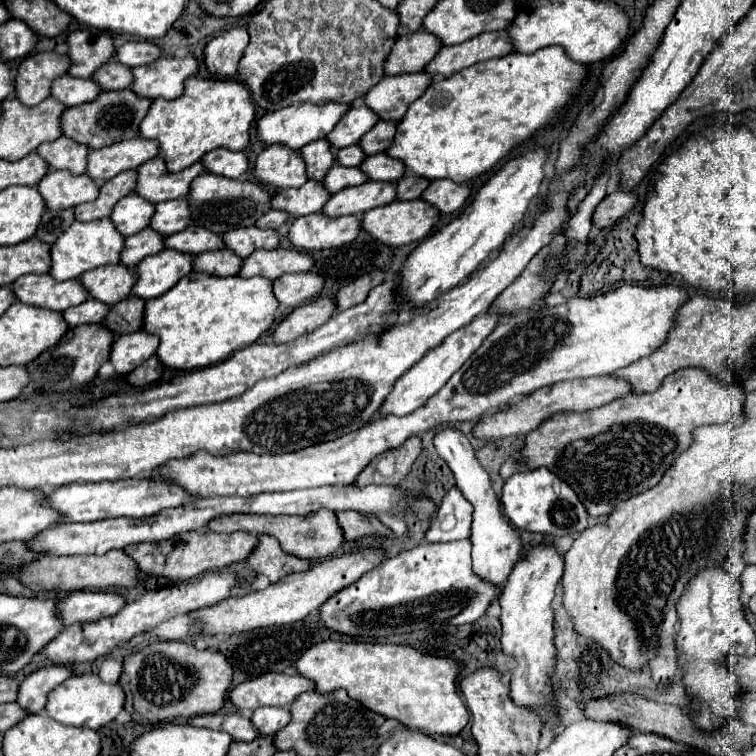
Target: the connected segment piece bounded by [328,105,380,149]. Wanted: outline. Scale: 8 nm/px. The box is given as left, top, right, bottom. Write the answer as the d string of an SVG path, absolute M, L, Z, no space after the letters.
M366 105L360 107L352 107L340 121L338 125L332 129L332 133L328 135L328 141L332 143L334 149L342 149L348 145L354 145L362 139L364 133L368 133L376 123L380 121L380 117Z

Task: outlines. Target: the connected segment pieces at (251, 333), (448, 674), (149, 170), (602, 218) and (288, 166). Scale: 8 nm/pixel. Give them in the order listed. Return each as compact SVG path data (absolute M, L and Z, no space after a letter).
M192 271L168 293L146 301L144 331L160 337L156 355L170 369L192 371L216 365L270 329L280 305L272 295L272 283L264 277L216 277Z
M328 639L310 647L296 661L296 669L316 683L316 691L330 693L344 687L352 699L358 699L368 709L428 735L458 735L470 717L456 691L460 663L420 653L408 645L342 643Z
M154 157L148 163L138 167L136 193L140 197L148 199L150 203L180 199L180 197L188 195L192 179L196 179L200 173L204 173L202 163L194 163L192 167L184 169L180 173L170 173L164 167L164 159Z
M618 189L610 195L606 195L600 205L596 207L594 215L592 215L592 223L602 229L602 227L610 227L614 225L618 219L626 217L638 203L638 197L632 191L624 191Z
M280 143L266 147L258 155L254 173L264 185L272 185L278 189L302 187L308 181L306 163L300 153Z

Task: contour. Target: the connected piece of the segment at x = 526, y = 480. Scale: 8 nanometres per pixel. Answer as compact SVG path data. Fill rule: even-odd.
M544 467L532 471L518 471L510 479L506 479L500 501L506 517L512 521L516 529L558 537L580 533L588 527L588 513L584 505L578 501L576 493L570 489L568 483L564 483L560 477L556 477L552 471Z

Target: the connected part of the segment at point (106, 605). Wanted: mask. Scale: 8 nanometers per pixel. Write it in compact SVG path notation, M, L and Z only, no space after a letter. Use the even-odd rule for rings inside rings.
M76 591L70 593L66 599L60 599L58 613L64 625L72 625L78 621L96 621L108 615L116 615L120 607L128 603L118 593L106 591Z

